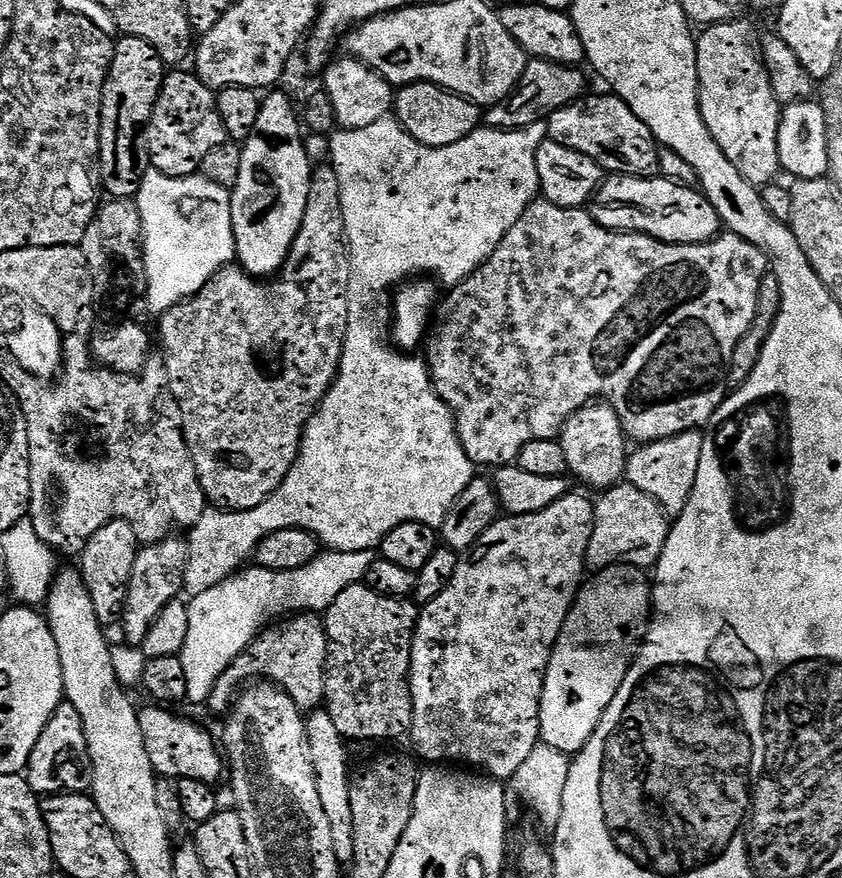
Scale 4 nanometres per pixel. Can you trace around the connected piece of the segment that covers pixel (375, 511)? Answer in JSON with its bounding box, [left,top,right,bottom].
[184,311,474,598]

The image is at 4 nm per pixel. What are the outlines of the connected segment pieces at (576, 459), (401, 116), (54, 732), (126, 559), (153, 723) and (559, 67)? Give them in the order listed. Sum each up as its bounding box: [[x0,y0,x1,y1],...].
[[559,402,630,490],[394,82,482,148],[26,702,92,798],[78,520,138,626],[139,706,226,785],[487,59,585,130]]

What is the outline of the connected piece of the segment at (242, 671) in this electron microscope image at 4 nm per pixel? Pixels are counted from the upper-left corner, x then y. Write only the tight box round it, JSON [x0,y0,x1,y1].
[206,614,328,713]

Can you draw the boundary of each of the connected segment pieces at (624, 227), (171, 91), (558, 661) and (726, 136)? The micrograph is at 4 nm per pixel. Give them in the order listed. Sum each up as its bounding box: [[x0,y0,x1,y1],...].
[[590,174,721,244],[150,70,228,176],[540,564,652,754],[695,19,782,186]]

